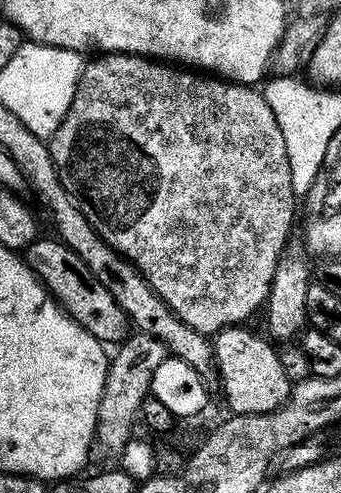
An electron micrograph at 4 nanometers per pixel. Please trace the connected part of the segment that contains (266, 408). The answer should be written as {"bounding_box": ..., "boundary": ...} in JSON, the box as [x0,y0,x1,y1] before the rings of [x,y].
{"bounding_box":[214,327,293,414],"boundary":[[[248,327],[224,329],[214,337],[222,397],[228,400],[233,414],[269,413],[287,401],[293,382],[289,381],[286,371],[282,371],[279,352],[272,350],[273,342],[263,341],[258,334],[244,328]]]}

